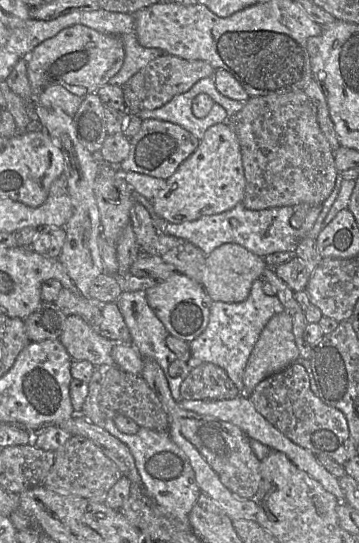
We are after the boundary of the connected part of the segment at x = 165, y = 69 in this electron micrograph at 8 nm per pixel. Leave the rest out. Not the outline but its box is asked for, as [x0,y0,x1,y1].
[126,54,216,111]

